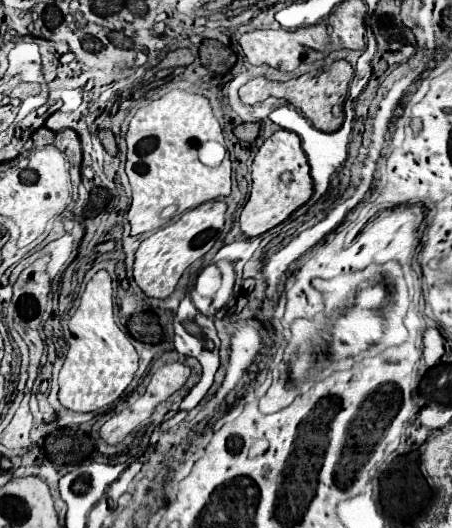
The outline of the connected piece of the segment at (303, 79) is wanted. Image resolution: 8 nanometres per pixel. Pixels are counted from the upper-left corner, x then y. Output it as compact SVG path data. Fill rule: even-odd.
M335 60L333 64L325 66L319 74L301 74L301 76L295 76L291 80L285 80L285 82L273 82L269 78L253 78L249 80L247 84L241 86L239 90L239 96L245 104L257 104L257 102L263 102L265 98L269 96L275 96L275 98L285 98L291 106L299 108L307 120L311 120L311 124L323 132L333 132L337 130L343 120L345 120L345 114L343 114L343 104L349 96L349 82L353 78L353 66L347 62L347 60Z

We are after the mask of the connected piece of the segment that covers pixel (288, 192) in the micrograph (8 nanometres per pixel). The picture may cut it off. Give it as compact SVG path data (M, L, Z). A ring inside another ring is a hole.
M279 128L271 138L267 138L263 142L263 146L259 148L259 152L253 160L251 170L253 170L251 172L251 178L253 178L251 196L239 214L241 232L249 238L261 236L267 230L271 230L273 226L281 224L293 210L303 206L313 194L313 180L309 176L309 164L307 164L305 152L301 148L299 136L295 136L293 132L287 132L283 128ZM285 170L291 170L291 174L293 174L293 180L289 186L279 180L281 172L285 172Z

